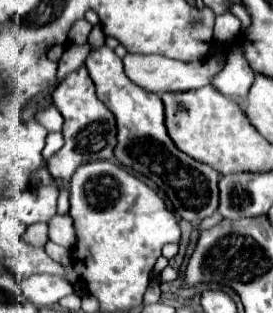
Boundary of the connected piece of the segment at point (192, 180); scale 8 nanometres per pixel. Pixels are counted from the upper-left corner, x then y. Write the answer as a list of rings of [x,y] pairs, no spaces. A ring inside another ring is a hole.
[[[100,47],[86,59],[86,69],[96,85],[96,95],[104,101],[118,121],[118,145],[114,149],[118,161],[148,179],[152,179],[170,199],[180,219],[200,223],[218,209],[218,181],[220,173],[212,167],[182,153],[168,137],[164,125],[164,103],[156,93],[150,93],[132,83],[122,69],[122,59],[110,49]]]

